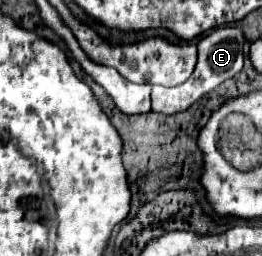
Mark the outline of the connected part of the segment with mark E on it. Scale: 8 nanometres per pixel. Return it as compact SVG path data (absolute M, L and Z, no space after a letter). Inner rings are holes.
M215 28L209 32L205 38L199 40L199 60L195 66L195 72L191 78L175 88L165 88L165 86L153 86L151 92L151 102L153 102L153 112L161 114L177 114L187 108L191 108L197 100L201 100L205 94L221 86L225 80L231 80L235 74L241 72L243 68L243 32L237 28Z

